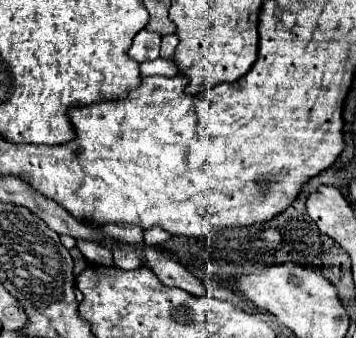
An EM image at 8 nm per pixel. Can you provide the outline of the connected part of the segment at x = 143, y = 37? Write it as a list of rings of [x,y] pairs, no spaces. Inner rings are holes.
[[[141,30],[141,32],[133,38],[133,44],[131,44],[131,48],[127,50],[127,56],[133,58],[135,62],[155,60],[155,58],[159,58],[159,44],[161,44],[161,36],[159,36],[159,34]]]

